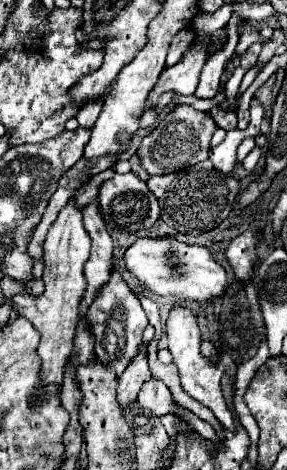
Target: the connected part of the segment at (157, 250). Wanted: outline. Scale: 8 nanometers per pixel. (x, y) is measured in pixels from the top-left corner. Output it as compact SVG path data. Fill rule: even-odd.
M144 237L124 253L124 267L150 291L160 297L172 297L182 303L206 305L222 297L226 289L226 271L204 245L188 245L170 237Z

